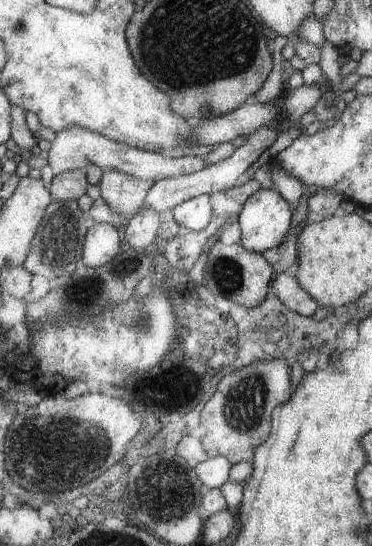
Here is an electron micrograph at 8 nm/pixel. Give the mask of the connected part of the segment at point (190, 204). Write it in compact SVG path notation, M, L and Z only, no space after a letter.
M199 194L178 203L171 209L172 220L179 226L193 231L202 230L211 219L209 194Z

